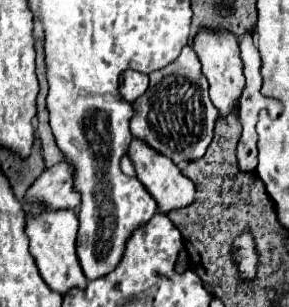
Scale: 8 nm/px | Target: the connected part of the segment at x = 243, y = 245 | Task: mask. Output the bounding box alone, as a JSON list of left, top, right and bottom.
[233,233,257,279]

